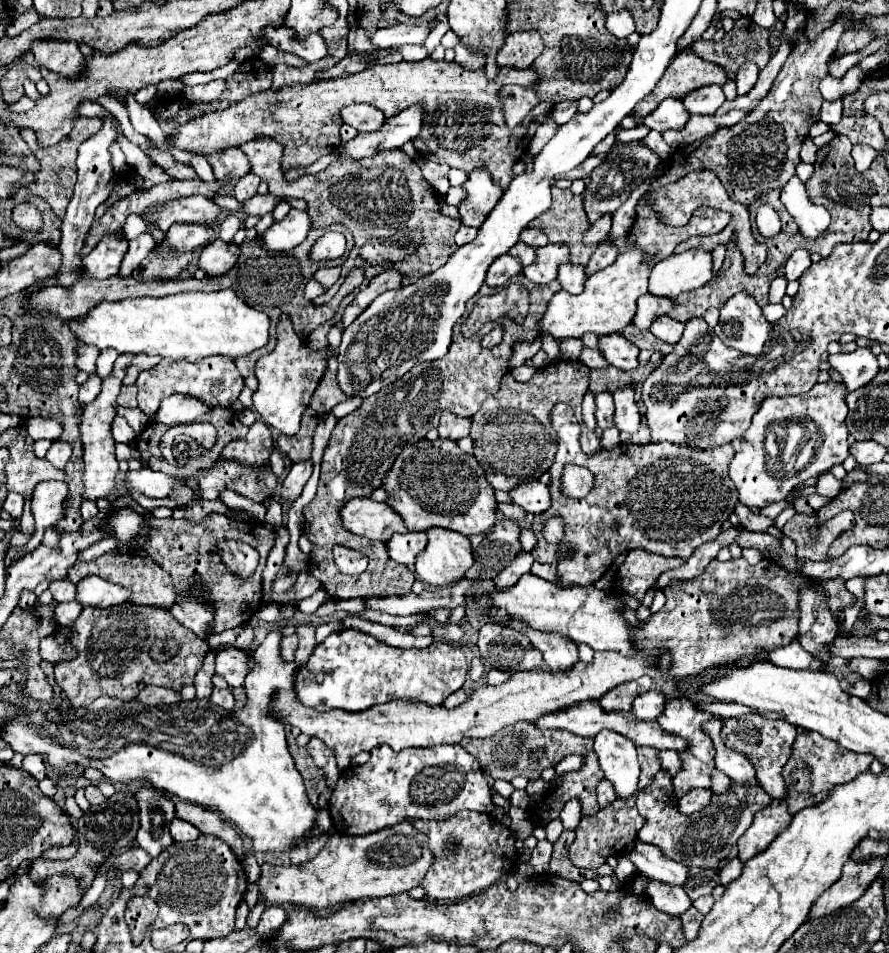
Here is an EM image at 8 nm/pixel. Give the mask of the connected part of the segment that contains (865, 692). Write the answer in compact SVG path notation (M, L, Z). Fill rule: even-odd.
M859 680L847 692L855 694L857 698L869 698L869 694L871 694L871 682L869 680Z

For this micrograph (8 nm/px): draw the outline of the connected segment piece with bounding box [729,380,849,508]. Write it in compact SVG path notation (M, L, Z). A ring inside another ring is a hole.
M829 380L829 382L813 386L813 390L799 394L799 396L765 398L765 402L761 404L761 410L753 416L753 422L745 430L745 434L731 442L735 456L729 464L729 478L733 480L733 484L739 492L741 504L745 504L749 508L753 508L753 506L763 508L773 502L785 500L795 486L807 482L813 476L827 472L833 464L841 464L849 456L849 442L847 442L849 432L845 426L849 408L845 404L845 396L847 396L845 386ZM785 420L803 426L803 440L797 446L797 452L793 456L789 456L787 462L781 462L781 456L767 458L765 430L769 424L785 422ZM799 450L801 450L803 458L797 456Z

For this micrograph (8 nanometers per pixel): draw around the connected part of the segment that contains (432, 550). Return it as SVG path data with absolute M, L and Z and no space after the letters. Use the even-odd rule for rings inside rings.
M429 528L427 546L415 560L415 574L431 586L445 586L463 578L473 564L473 550L467 536L445 528Z

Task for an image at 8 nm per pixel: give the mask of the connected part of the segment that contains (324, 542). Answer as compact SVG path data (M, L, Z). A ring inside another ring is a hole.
M557 280L543 284L543 286L533 284L533 282L525 282L525 284L531 294L531 308L529 308L529 314L527 314L527 320L523 326L515 326L510 318L503 317L497 322L488 322L479 334L475 334L471 338L461 336L461 324L471 313L475 302L481 296L492 294L501 288L483 284L479 292L467 301L465 313L453 327L449 352L441 360L431 362L427 370L419 370L419 366L411 368L397 382L391 382L385 388L381 388L377 394L363 398L363 404L355 412L337 420L331 440L323 454L317 494L311 500L311 504L307 504L303 510L303 516L305 516L303 532L307 532L307 538L313 544L311 558L309 558L309 572L323 584L323 588L329 596L349 600L349 598L357 598L357 596L389 596L389 594L405 596L411 592L415 574L407 566L393 562L385 550L385 544L377 544L373 540L367 540L367 538L347 532L345 526L341 526L341 522L339 522L339 508L349 498L355 498L355 496L367 498L375 488L379 488L381 478L385 476L385 470L391 468L397 454L405 446L425 438L425 434L431 430L431 426L437 428L443 410L449 410L461 418L471 418L473 414L477 414L481 404L499 390L499 382L509 370L509 360L513 356L515 342L539 338L539 334L541 334L539 322L547 310L547 304L553 298L553 294L561 290L561 284ZM498 326L504 328L501 346L497 344L489 350L481 348L479 346L481 338ZM335 544L341 544L341 546L347 546L347 548L353 548L353 550L359 550L361 554L365 554L369 558L367 572L363 572L359 576L341 574L335 568L335 562L331 556L331 548Z

